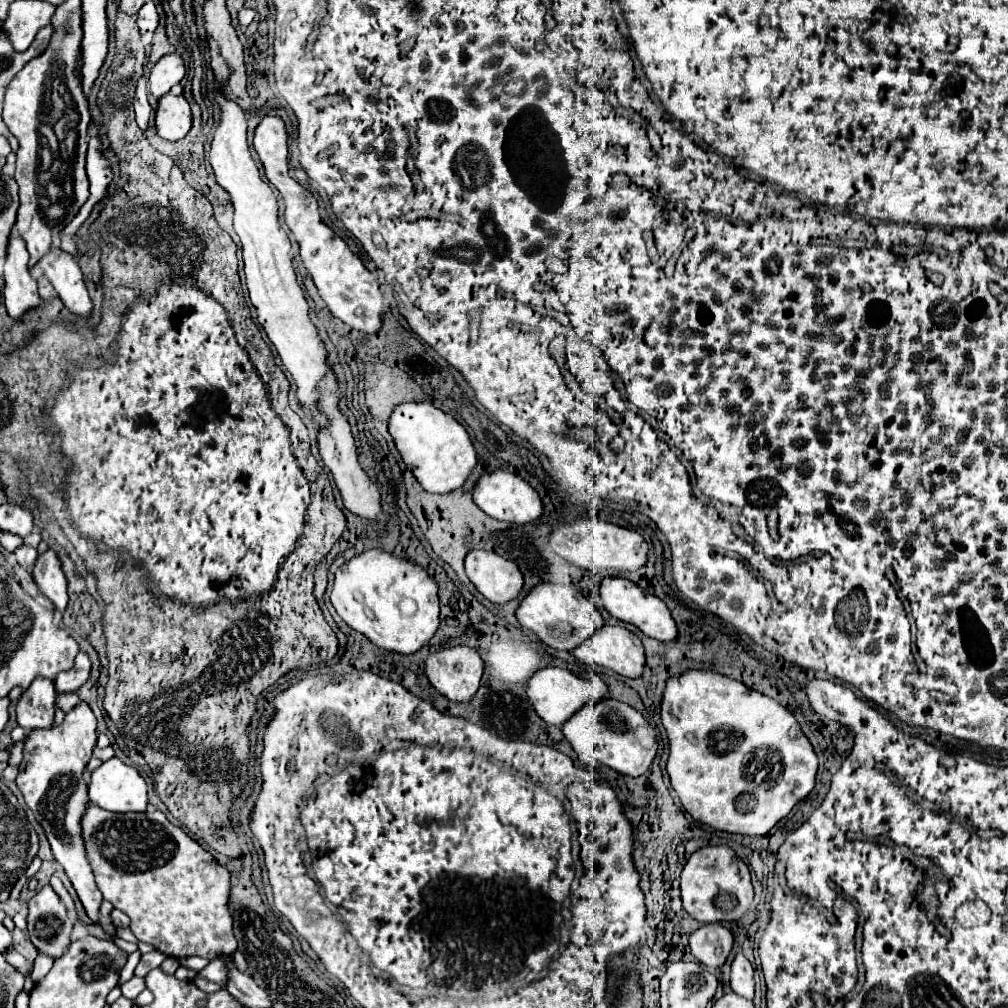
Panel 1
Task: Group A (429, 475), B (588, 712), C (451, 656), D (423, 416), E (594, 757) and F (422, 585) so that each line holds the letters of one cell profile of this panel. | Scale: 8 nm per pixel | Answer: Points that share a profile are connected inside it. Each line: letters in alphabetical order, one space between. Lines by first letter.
A D
B E
C
F

